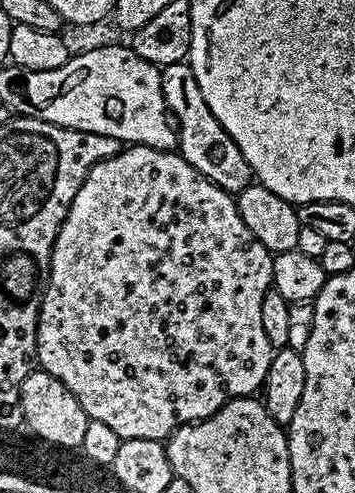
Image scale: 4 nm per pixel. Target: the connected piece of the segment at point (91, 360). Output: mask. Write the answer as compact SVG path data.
M138 145L124 146L113 157L87 168L85 181L81 185L81 189L77 189L77 197L73 197L69 213L55 238L53 253L51 254L51 267L45 276L45 286L42 288L39 304L39 324L37 325L37 337L35 338L35 359L38 366L42 370L48 371L53 377L57 377L57 381L61 381L61 385L65 385L65 389L69 389L69 393L73 393L73 397L77 397L77 401L83 412L87 414L88 420L96 419L101 421L101 425L109 425L109 429L113 429L113 433L117 433L120 440L166 440L175 428L181 427L185 423L199 423L202 419L208 419L213 413L220 411L229 400L254 396L262 388L265 377L269 373L269 365L273 354L273 348L269 345L269 337L265 337L265 329L261 326L261 301L265 297L265 293L272 290L273 287L271 281L271 274L273 273L272 258L272 252L267 251L265 245L261 245L261 241L257 241L257 237L253 237L253 233L249 233L245 221L241 221L239 205L233 196L228 191L222 191L217 184L206 179L197 169L193 169L193 165L189 165L189 161L185 161L182 154L175 151L158 151L152 147Z

